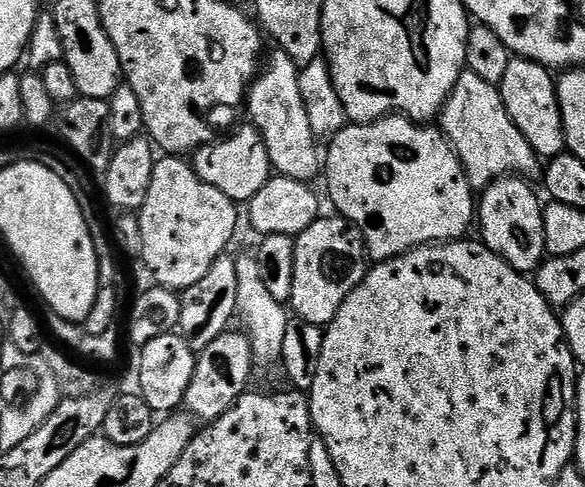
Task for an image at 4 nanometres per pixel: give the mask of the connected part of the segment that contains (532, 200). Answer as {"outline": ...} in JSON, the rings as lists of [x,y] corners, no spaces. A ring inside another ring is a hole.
{"outline":[[[511,174],[487,186],[476,208],[476,224],[482,227],[481,243],[516,271],[534,274],[548,256],[544,242],[544,204],[526,184],[529,183],[525,179]]]}

